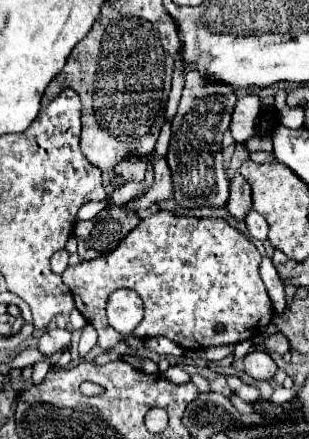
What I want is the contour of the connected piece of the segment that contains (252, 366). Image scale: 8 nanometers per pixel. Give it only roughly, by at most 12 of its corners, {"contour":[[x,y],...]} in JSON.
{"contour":[[253,350],[243,360],[255,380],[271,380],[277,364],[265,350]]}

